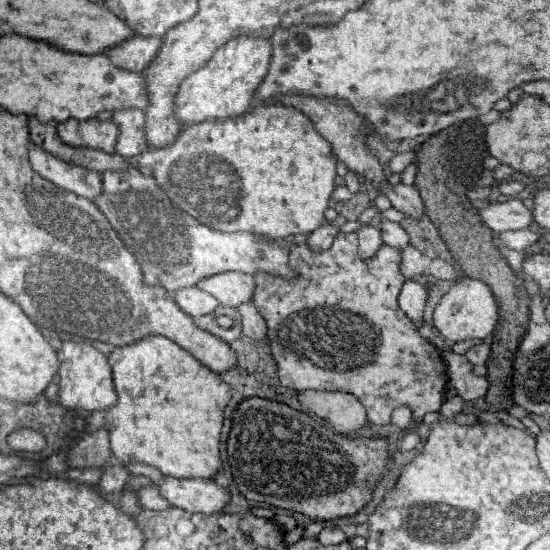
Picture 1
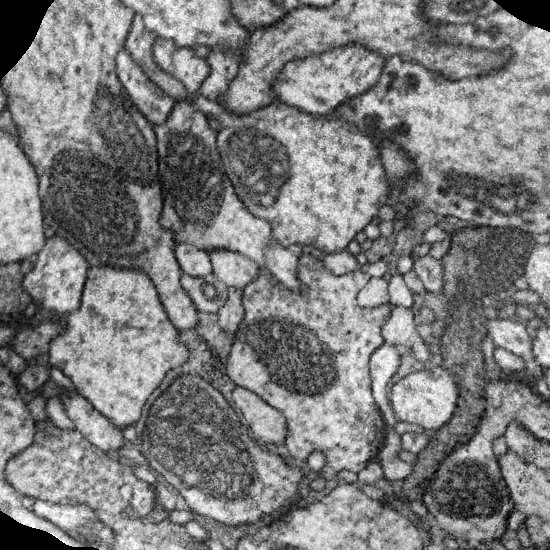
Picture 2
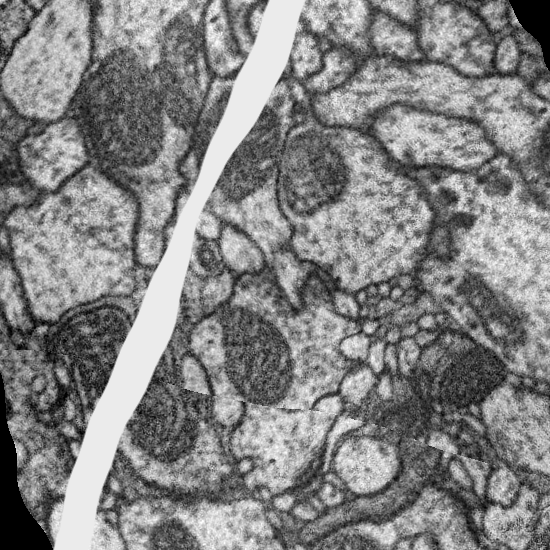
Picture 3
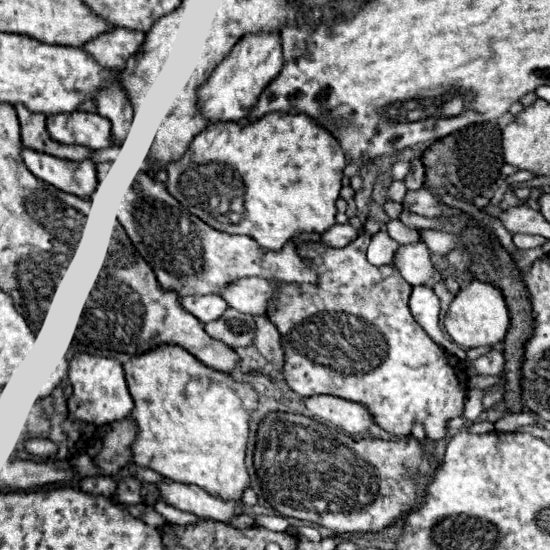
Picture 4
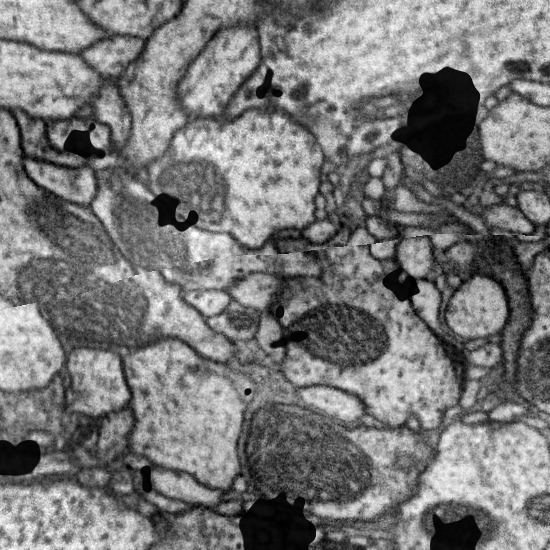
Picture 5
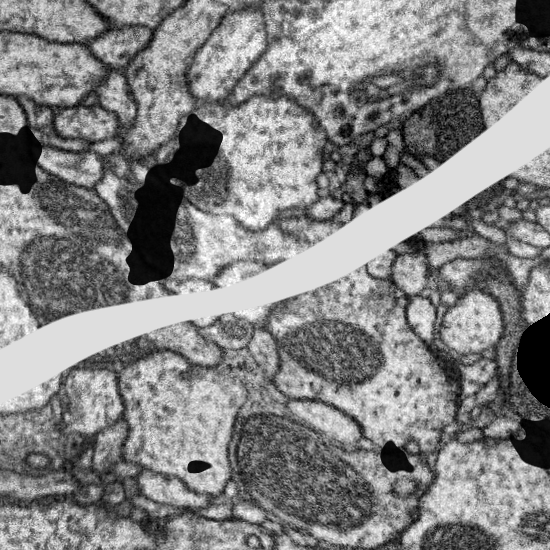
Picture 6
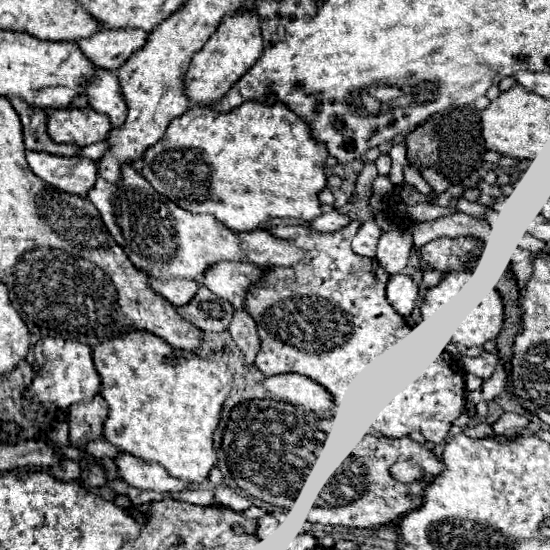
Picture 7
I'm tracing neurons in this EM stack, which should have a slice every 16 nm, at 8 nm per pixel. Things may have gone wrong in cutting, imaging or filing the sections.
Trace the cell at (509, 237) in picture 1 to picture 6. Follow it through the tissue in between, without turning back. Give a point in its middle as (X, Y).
(521, 250)

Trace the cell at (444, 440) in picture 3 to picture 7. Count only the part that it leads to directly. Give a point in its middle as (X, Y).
(538, 226)

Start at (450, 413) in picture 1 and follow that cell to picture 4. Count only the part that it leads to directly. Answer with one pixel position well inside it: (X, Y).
(474, 407)

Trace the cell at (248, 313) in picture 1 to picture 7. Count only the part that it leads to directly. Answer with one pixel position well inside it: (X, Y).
(244, 330)

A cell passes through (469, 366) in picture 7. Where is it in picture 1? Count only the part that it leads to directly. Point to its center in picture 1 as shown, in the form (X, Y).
(478, 356)

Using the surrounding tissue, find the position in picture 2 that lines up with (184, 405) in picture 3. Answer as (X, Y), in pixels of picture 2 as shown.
(228, 442)

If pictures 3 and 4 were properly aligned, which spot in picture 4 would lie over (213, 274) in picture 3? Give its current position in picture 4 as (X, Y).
(252, 331)

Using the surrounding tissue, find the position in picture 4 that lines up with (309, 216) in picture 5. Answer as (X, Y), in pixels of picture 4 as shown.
(330, 219)

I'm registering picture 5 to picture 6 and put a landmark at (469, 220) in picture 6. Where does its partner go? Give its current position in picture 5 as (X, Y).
(449, 204)

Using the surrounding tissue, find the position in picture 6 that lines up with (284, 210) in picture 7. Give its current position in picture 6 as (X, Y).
(289, 201)

